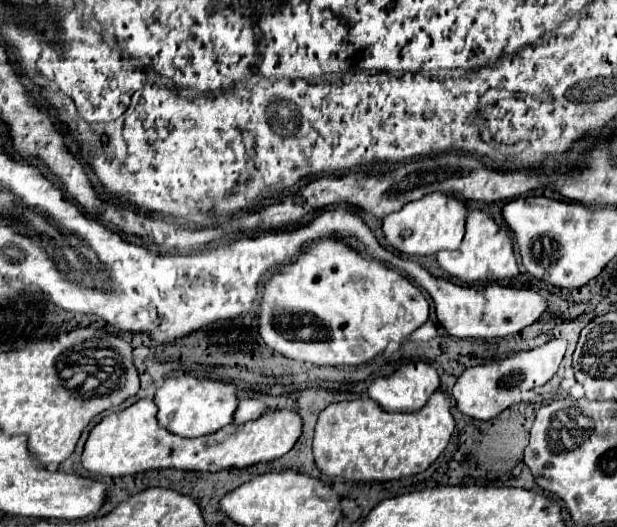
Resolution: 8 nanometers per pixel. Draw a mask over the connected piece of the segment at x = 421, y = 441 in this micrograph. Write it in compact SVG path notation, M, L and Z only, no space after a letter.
M442 386L430 402L414 414L394 414L382 410L374 400L336 402L318 416L314 434L314 460L322 474L342 476L354 482L386 482L424 472L446 448L454 432L450 396Z

